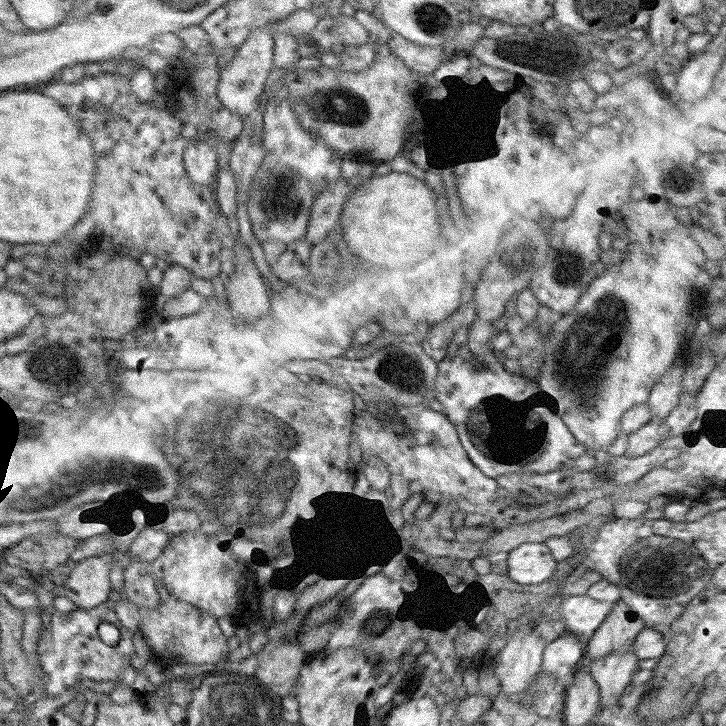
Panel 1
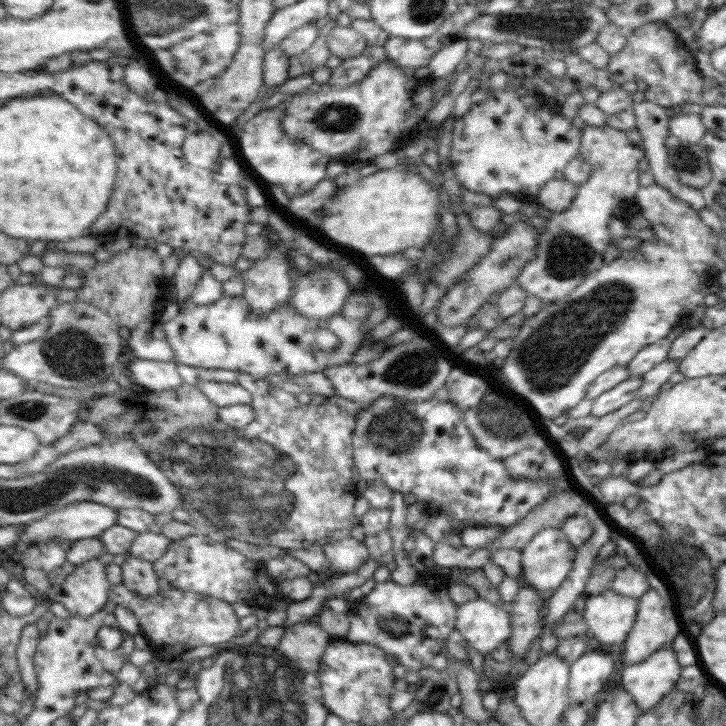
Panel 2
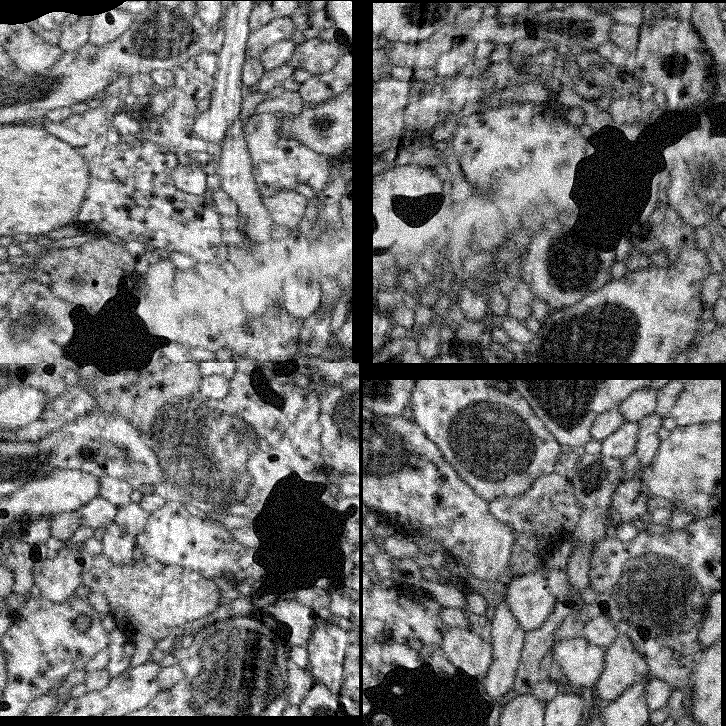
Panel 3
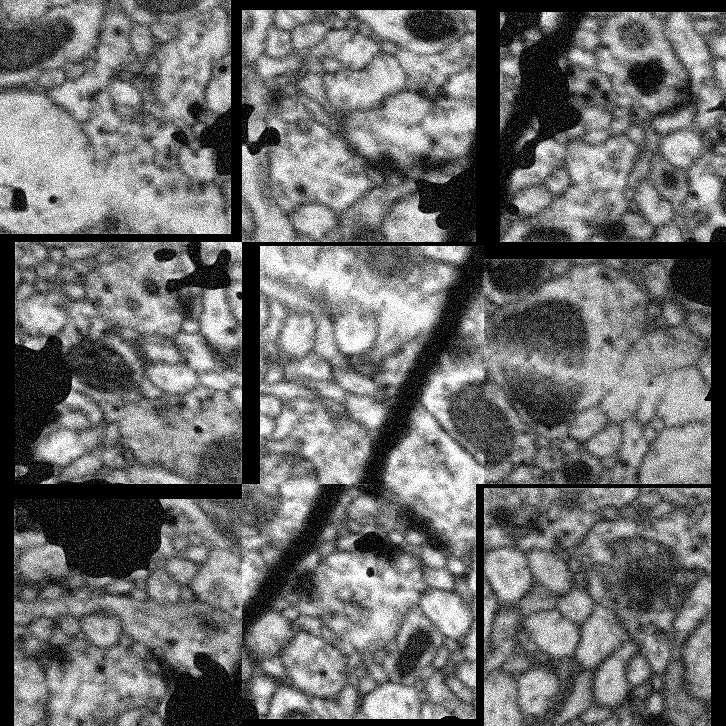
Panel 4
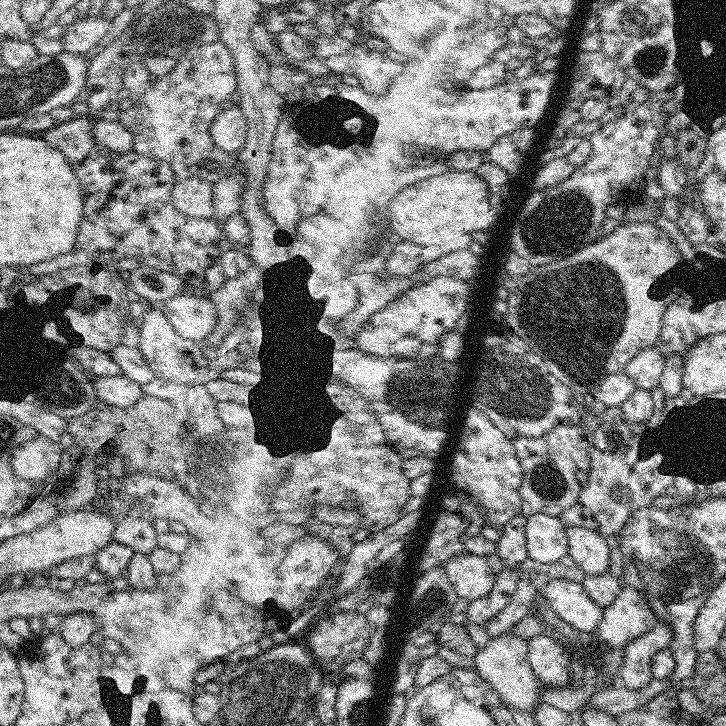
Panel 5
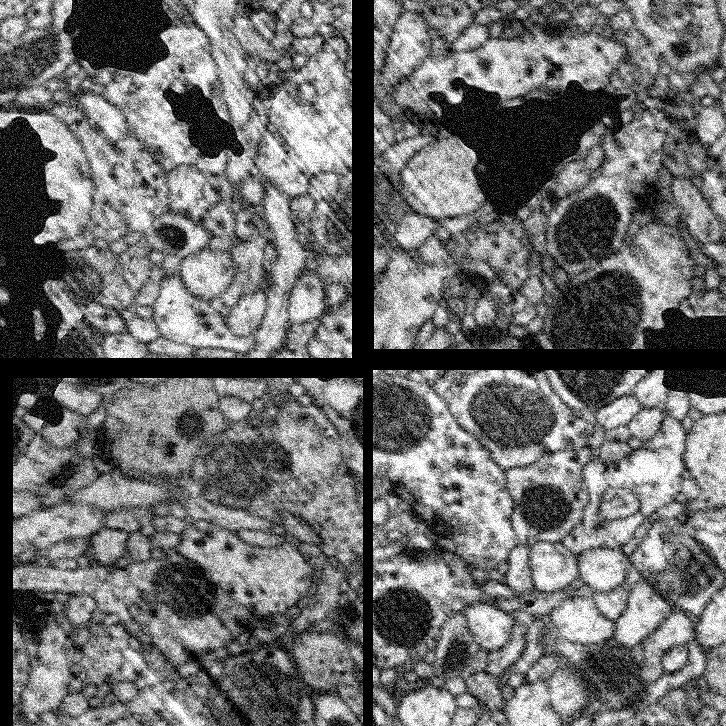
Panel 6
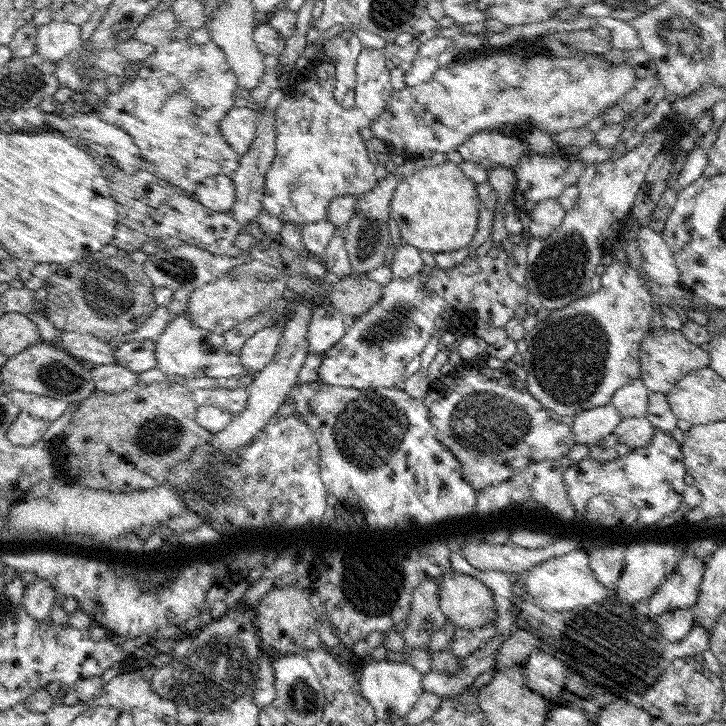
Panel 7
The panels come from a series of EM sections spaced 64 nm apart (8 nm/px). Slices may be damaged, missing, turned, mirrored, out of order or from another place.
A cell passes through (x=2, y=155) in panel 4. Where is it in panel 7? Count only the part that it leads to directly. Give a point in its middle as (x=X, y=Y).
(x=42, y=199)

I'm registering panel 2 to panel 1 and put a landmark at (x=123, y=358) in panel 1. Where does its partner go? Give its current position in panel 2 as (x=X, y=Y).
(x=139, y=348)

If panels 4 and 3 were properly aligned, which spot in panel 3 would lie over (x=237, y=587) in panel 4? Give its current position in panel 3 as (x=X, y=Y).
(x=185, y=536)

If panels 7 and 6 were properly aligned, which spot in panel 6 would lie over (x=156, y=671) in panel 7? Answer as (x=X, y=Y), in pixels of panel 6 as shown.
(x=194, y=687)

